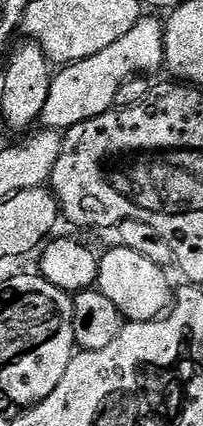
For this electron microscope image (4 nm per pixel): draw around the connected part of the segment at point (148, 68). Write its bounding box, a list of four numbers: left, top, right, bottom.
[39,16,165,132]

